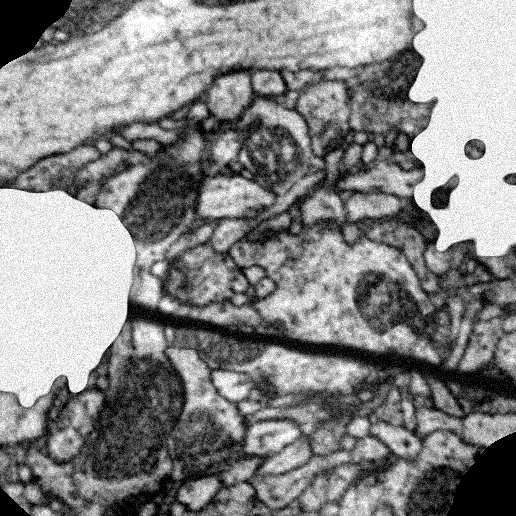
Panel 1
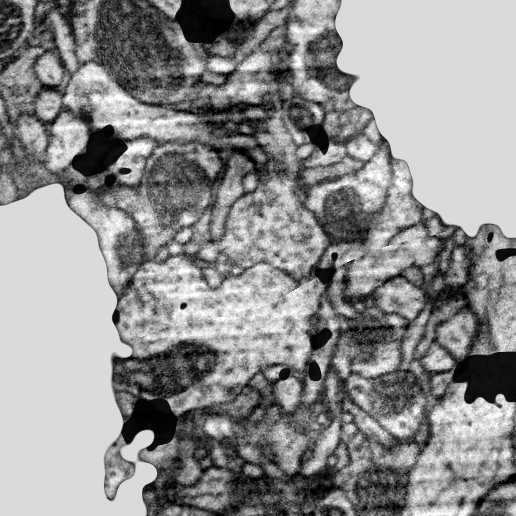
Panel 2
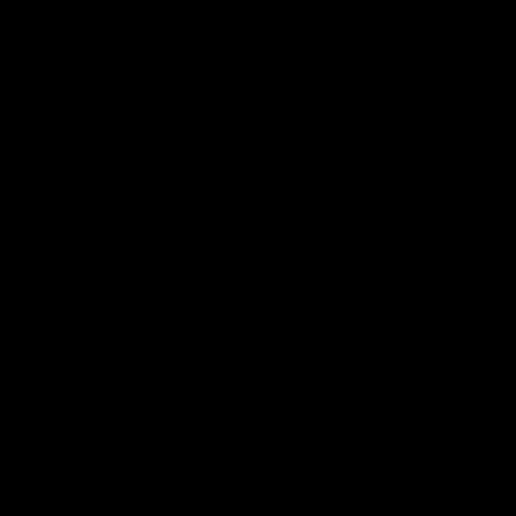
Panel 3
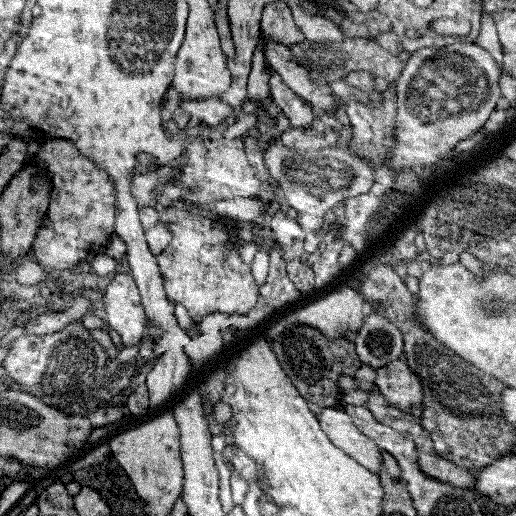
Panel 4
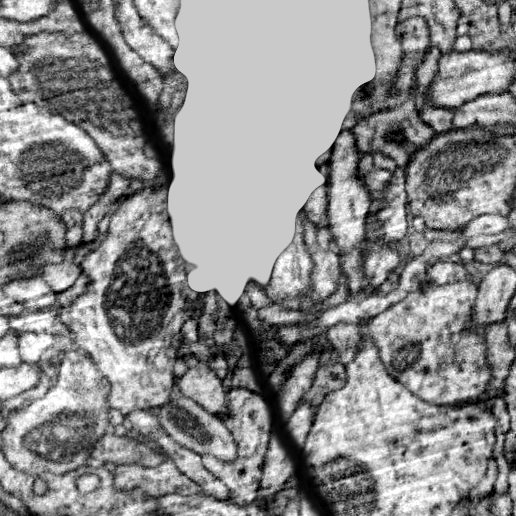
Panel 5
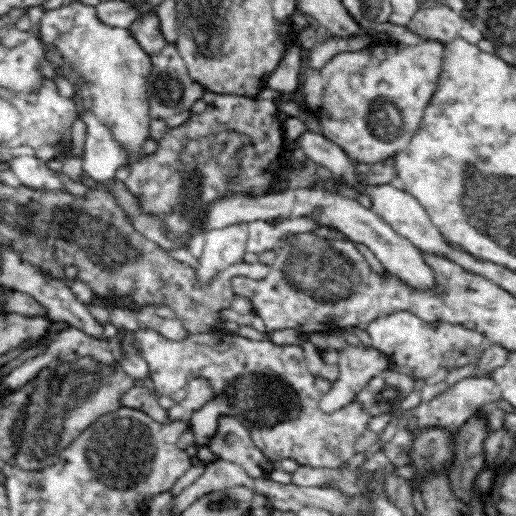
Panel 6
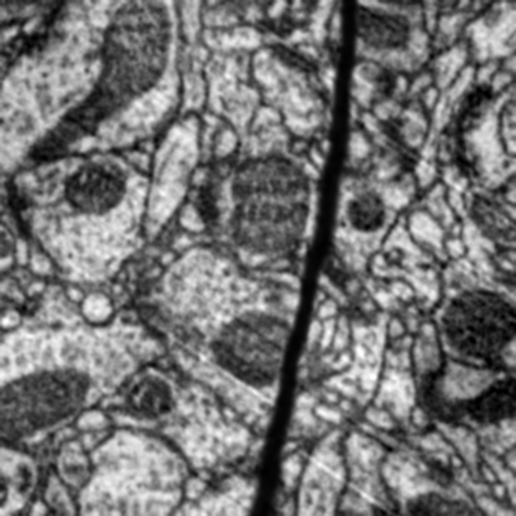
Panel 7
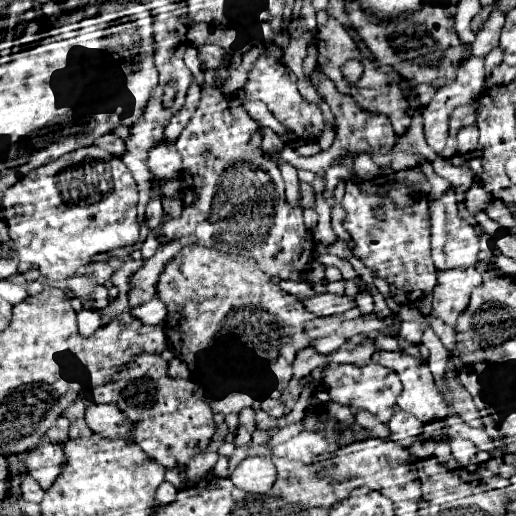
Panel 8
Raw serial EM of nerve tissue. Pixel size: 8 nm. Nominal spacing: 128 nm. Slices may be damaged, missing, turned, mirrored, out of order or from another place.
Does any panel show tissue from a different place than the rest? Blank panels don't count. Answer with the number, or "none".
none

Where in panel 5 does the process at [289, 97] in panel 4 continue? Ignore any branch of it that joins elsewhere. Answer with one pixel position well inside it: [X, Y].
[199, 383]

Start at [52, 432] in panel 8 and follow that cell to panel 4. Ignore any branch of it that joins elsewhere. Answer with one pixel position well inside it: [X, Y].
[95, 512]

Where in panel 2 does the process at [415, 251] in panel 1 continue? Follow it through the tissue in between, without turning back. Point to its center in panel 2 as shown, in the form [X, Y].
[243, 405]

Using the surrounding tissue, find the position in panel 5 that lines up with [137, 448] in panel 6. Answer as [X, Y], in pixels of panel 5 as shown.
[60, 181]

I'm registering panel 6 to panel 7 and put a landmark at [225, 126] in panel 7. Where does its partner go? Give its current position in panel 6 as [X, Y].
[401, 257]

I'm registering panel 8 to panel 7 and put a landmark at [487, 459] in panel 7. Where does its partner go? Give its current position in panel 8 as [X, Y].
[499, 462]

